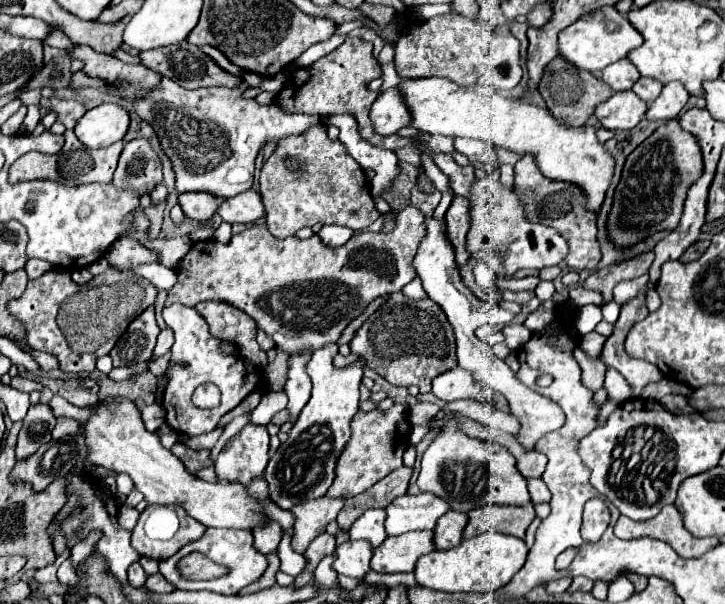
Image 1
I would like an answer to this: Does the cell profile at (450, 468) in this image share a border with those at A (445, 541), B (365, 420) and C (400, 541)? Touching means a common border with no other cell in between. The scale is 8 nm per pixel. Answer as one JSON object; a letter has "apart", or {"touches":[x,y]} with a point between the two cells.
{"A":{"touches":[458,511]},"B":"apart","C":"apart"}

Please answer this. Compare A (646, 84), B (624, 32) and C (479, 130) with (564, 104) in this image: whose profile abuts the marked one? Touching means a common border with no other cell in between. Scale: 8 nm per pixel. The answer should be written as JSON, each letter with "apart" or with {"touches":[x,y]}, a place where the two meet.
{"A":"apart","B":{"touches":[577,66]},"C":{"touches":[563,120]}}

